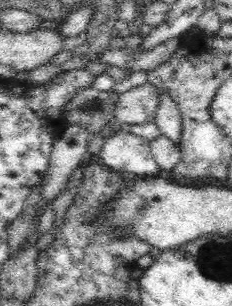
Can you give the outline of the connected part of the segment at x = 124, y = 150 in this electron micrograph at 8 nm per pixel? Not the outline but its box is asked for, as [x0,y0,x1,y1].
[96,131,160,177]

